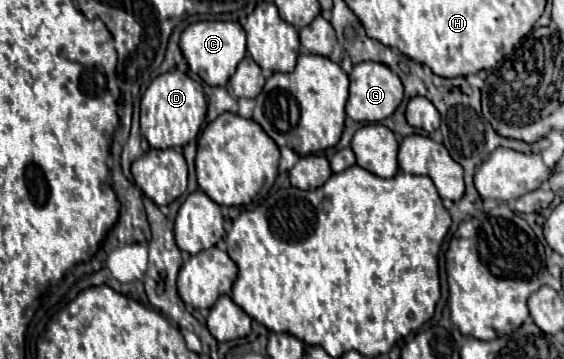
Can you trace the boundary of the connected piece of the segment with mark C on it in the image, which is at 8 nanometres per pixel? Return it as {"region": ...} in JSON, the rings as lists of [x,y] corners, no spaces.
{"region":[[[204,20],[190,24],[180,36],[180,50],[190,66],[206,84],[210,86],[226,86],[236,64],[246,54],[246,33],[238,22],[220,22],[220,20]]]}

